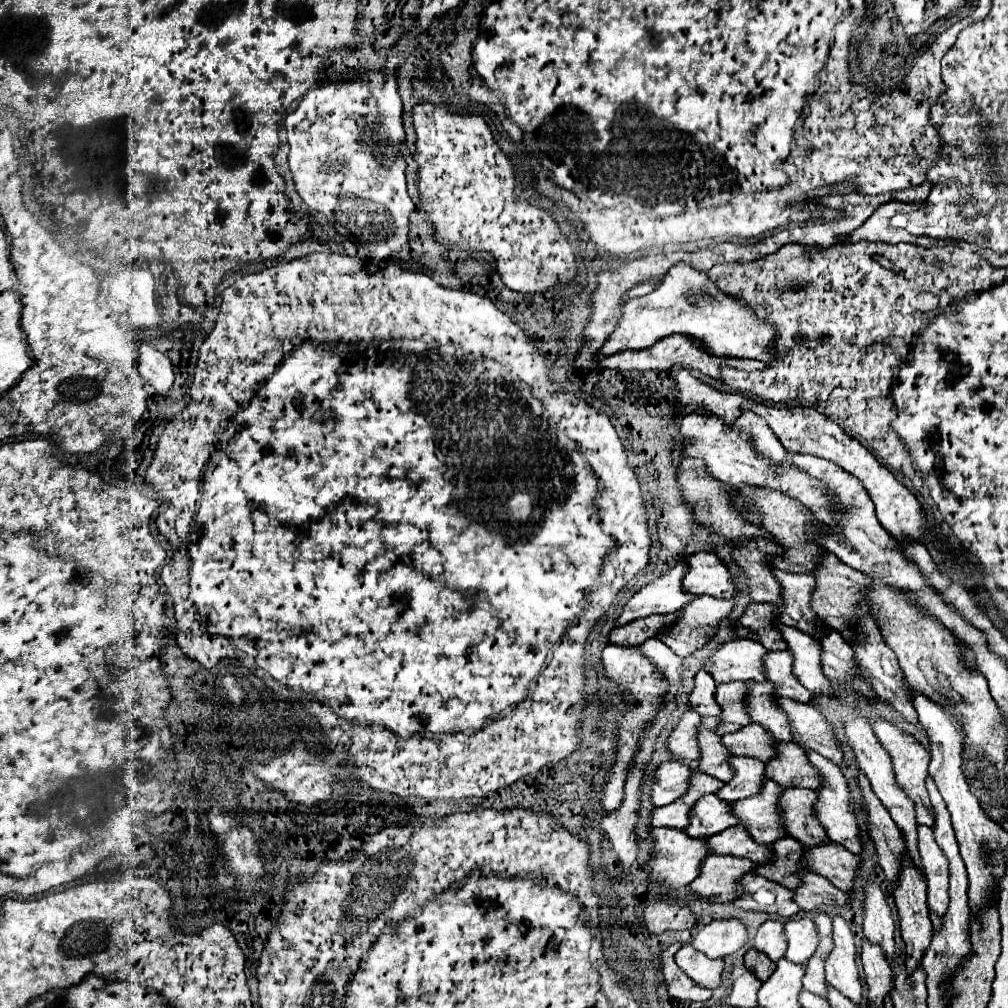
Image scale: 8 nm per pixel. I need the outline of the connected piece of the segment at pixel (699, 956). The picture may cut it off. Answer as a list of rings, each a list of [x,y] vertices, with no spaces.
[[[690,944],[682,946],[674,956],[678,968],[700,988],[716,988],[720,984],[724,962],[722,958],[710,960],[702,952],[696,952]]]

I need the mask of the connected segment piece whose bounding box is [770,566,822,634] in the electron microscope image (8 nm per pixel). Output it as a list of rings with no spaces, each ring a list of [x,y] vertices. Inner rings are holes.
[[[772,566],[770,574],[778,580],[780,596],[784,600],[784,604],[778,606],[780,620],[784,620],[784,624],[800,628],[802,632],[816,632],[816,624],[820,624],[822,620],[816,618],[814,612],[808,608],[808,600],[812,594],[812,576],[806,572],[792,574]]]

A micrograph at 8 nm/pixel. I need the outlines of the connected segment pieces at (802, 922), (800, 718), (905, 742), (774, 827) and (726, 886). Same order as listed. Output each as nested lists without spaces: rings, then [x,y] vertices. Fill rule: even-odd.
[[[808,916],[786,920],[784,936],[788,940],[788,954],[784,954],[784,958],[794,964],[804,964],[816,950],[816,926]]]
[[[776,698],[776,706],[788,716],[792,738],[804,750],[816,750],[834,764],[842,764],[842,750],[834,738],[832,726],[814,710],[814,706],[792,700]]]
[[[870,716],[870,726],[876,734],[876,738],[880,740],[880,744],[886,748],[886,752],[892,758],[894,764],[894,776],[896,776],[896,784],[900,790],[906,792],[906,796],[914,802],[916,806],[916,822],[918,824],[928,824],[932,826],[932,804],[928,804],[928,792],[924,786],[924,780],[928,776],[928,750],[912,736],[904,736],[902,730],[898,730],[894,724],[890,724],[888,720],[882,720],[880,716]]]
[[[764,778],[758,794],[732,804],[732,816],[738,818],[756,844],[772,844],[772,840],[784,836],[784,832],[780,832],[780,822],[776,820],[776,796],[780,794],[780,788],[782,786],[776,782]]]
[[[706,856],[700,874],[690,884],[690,892],[706,902],[732,902],[736,880],[752,870],[752,862],[736,856]]]

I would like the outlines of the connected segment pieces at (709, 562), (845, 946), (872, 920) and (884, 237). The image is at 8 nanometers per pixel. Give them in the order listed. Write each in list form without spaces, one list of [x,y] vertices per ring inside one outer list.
[[[698,552],[684,560],[686,574],[682,578],[682,590],[688,594],[708,594],[714,598],[732,598],[734,584],[726,566],[718,560],[716,554]]]
[[[832,916],[832,934],[834,950],[824,960],[826,982],[858,1004],[862,998],[862,986],[856,968],[856,946],[850,926],[842,916]]]
[[[868,882],[864,890],[864,936],[876,944],[880,944],[888,956],[888,960],[896,952],[894,944],[894,920],[892,912],[884,900],[884,894],[876,882]]]
[[[888,202],[882,204],[868,222],[864,222],[860,228],[856,228],[850,236],[846,236],[842,242],[858,242],[858,240],[882,240],[882,242],[912,242],[916,244],[916,236],[908,234],[906,230],[892,228],[888,220],[896,212],[910,212],[918,208],[920,204],[904,204],[904,202]]]

